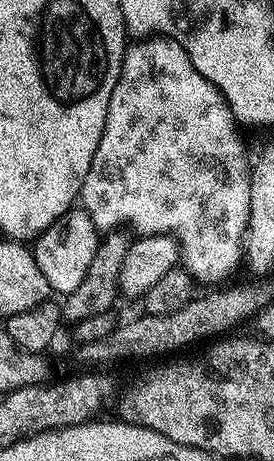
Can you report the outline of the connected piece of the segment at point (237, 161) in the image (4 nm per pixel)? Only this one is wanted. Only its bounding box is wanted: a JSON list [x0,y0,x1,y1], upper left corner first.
[79,34,253,286]

